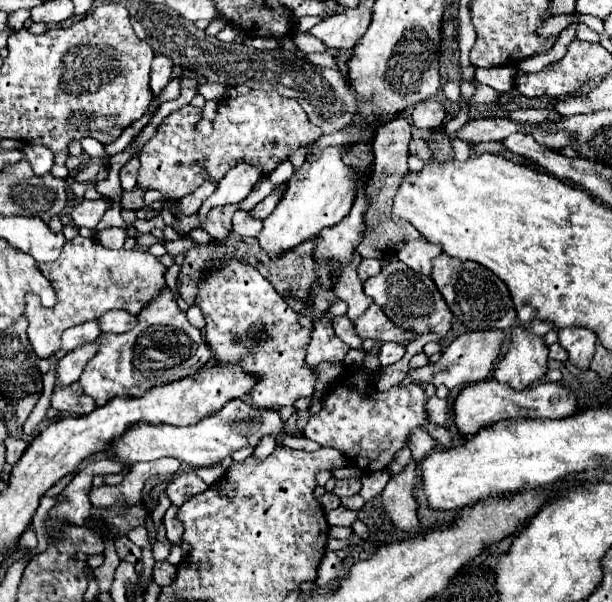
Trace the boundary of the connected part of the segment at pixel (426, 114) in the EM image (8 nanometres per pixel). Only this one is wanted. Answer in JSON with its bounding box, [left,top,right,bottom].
[411,100,445,130]

